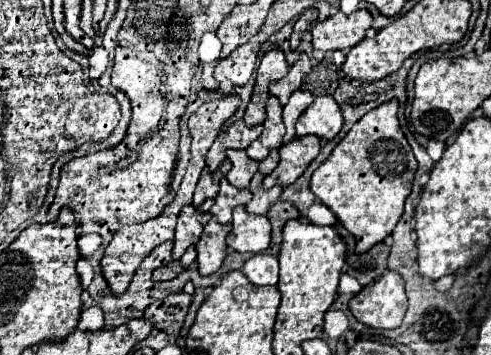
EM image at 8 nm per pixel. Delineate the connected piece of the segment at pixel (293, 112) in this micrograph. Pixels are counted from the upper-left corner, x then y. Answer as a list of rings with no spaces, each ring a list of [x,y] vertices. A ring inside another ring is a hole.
[[[295,91],[295,95],[291,93],[289,103],[283,109],[283,123],[285,123],[285,129],[287,129],[287,133],[283,137],[283,143],[289,143],[295,137],[295,123],[299,119],[299,115],[305,111],[305,107],[311,105],[313,99],[315,97],[307,91]]]

